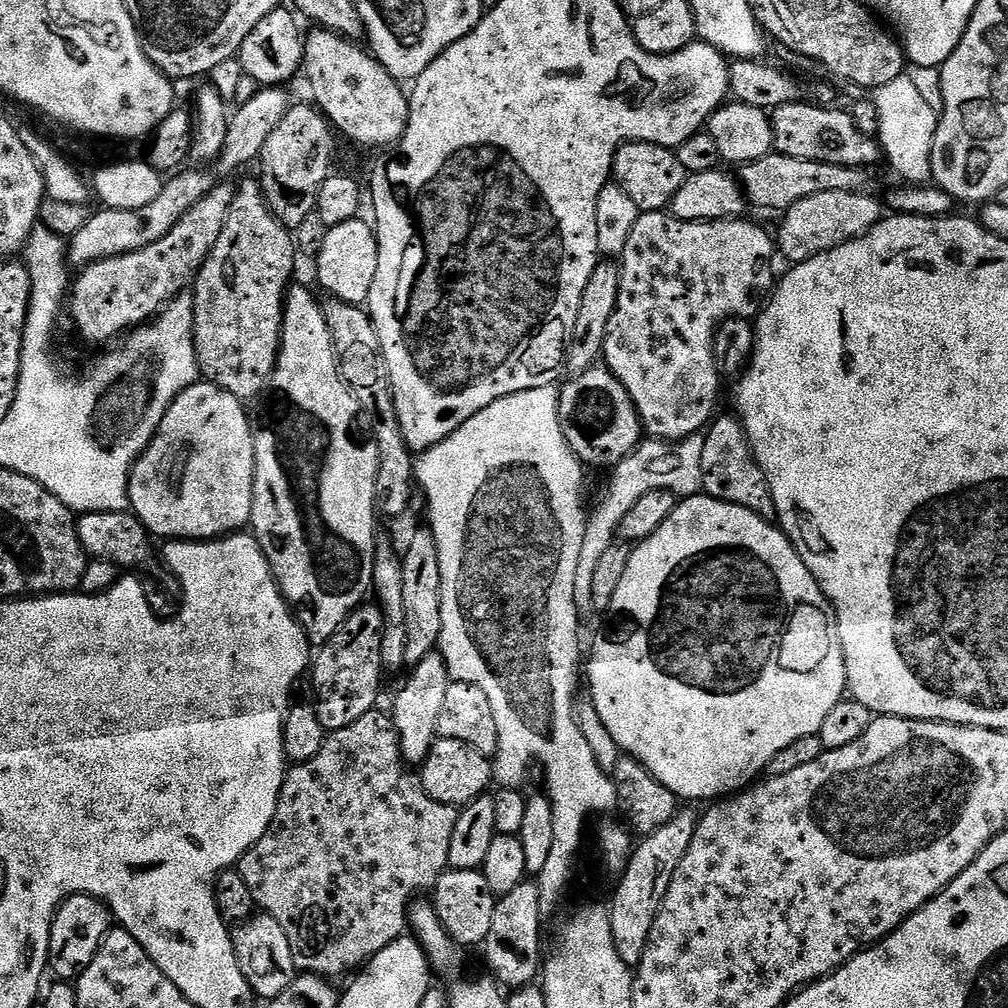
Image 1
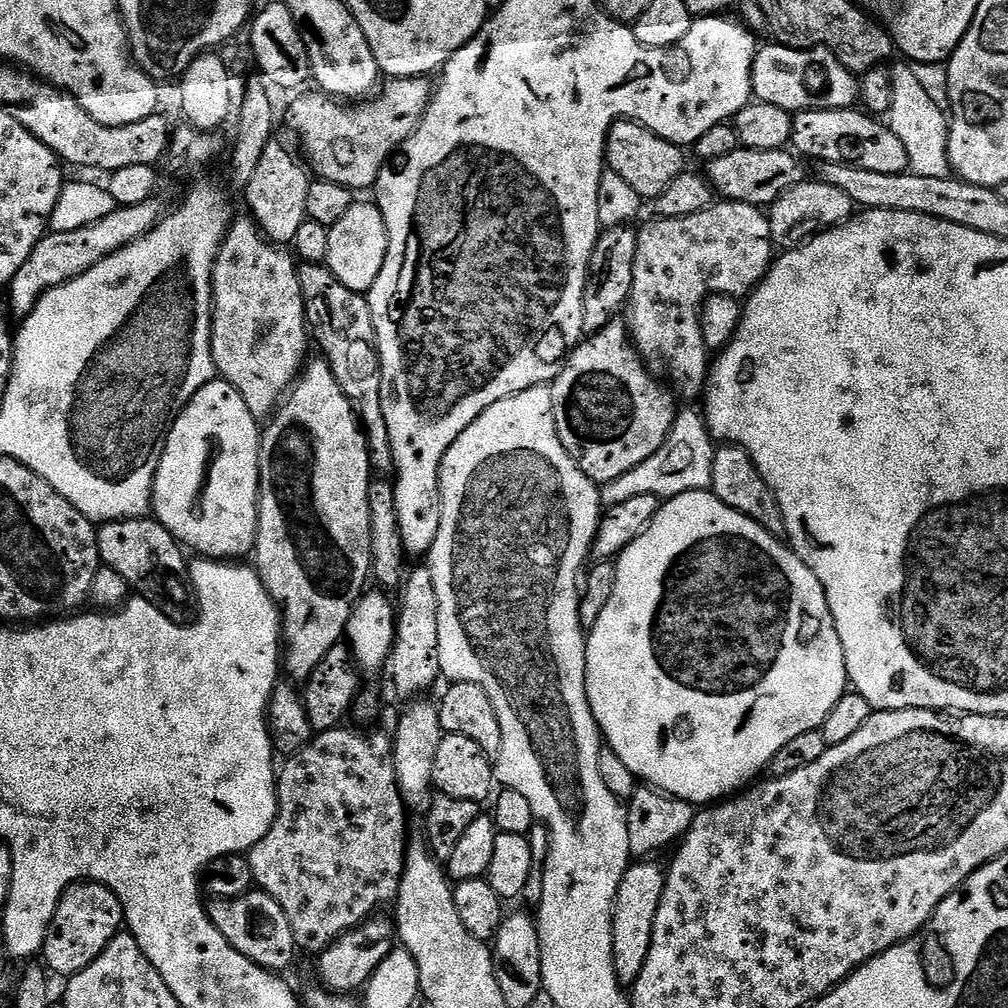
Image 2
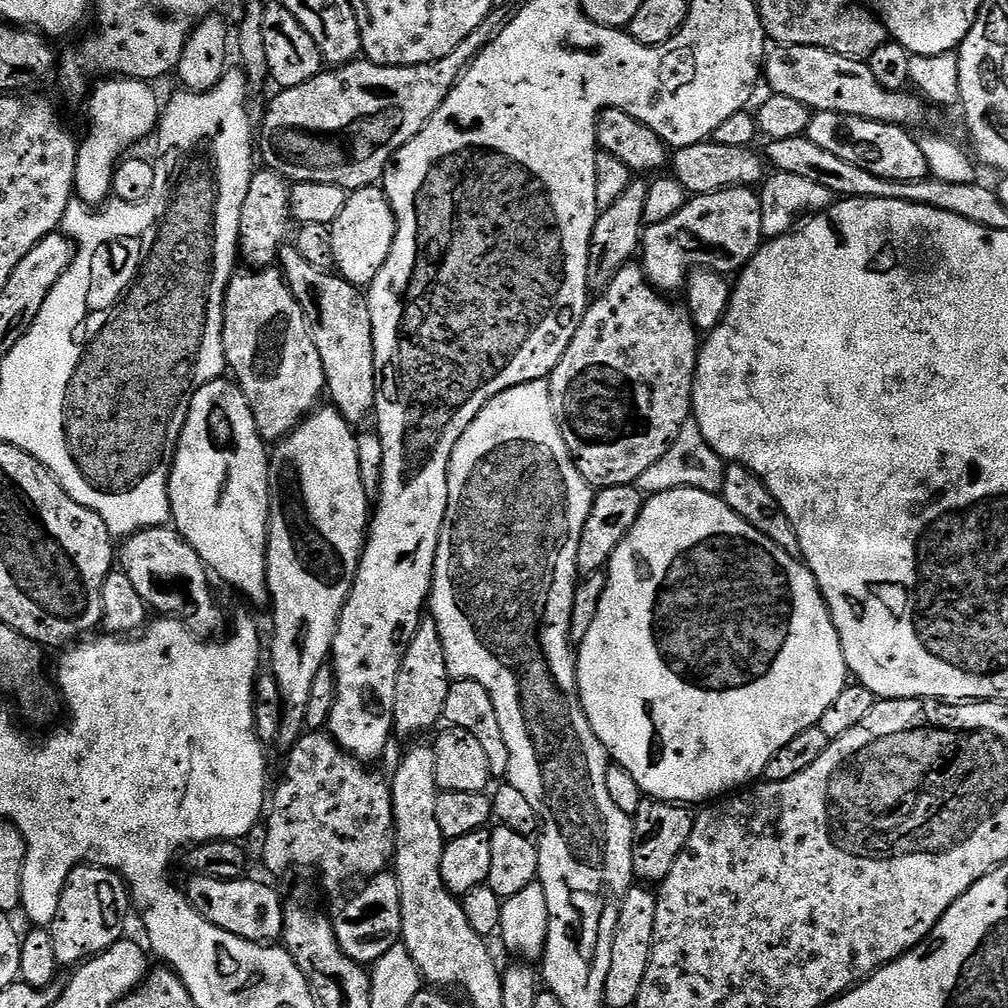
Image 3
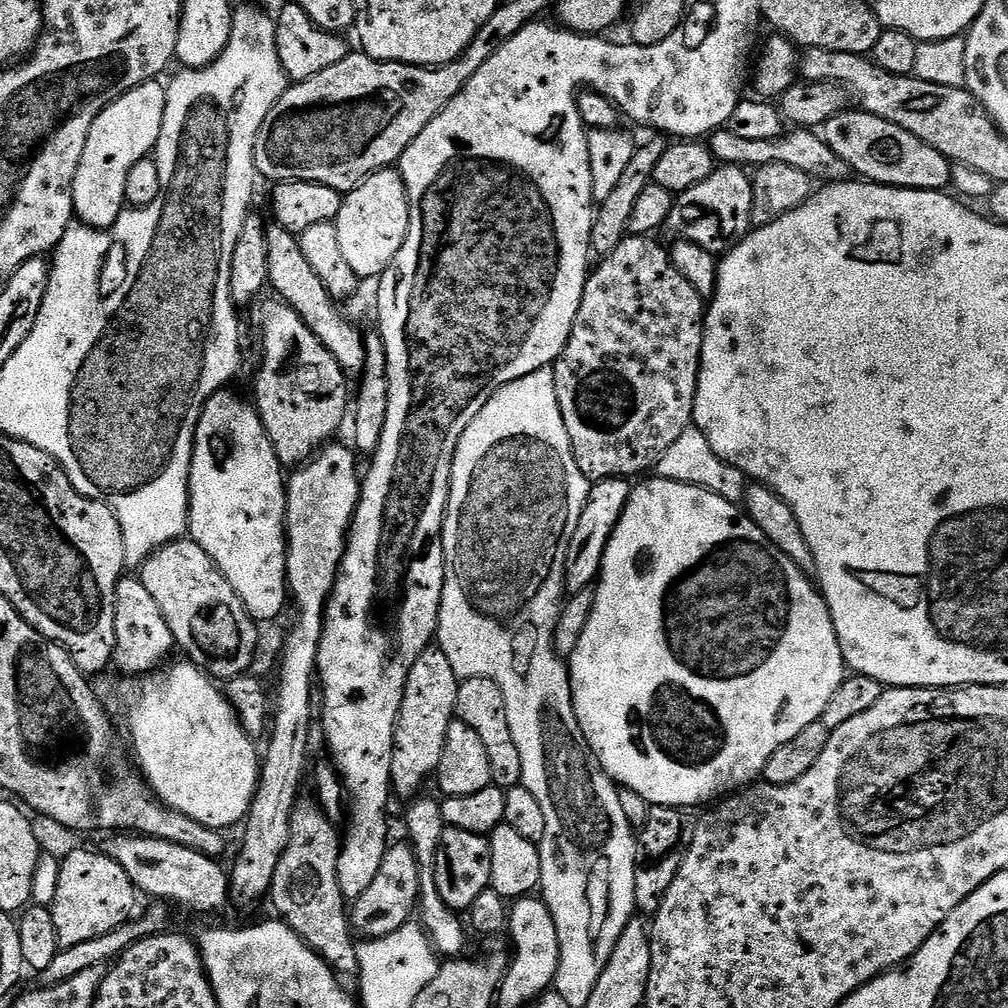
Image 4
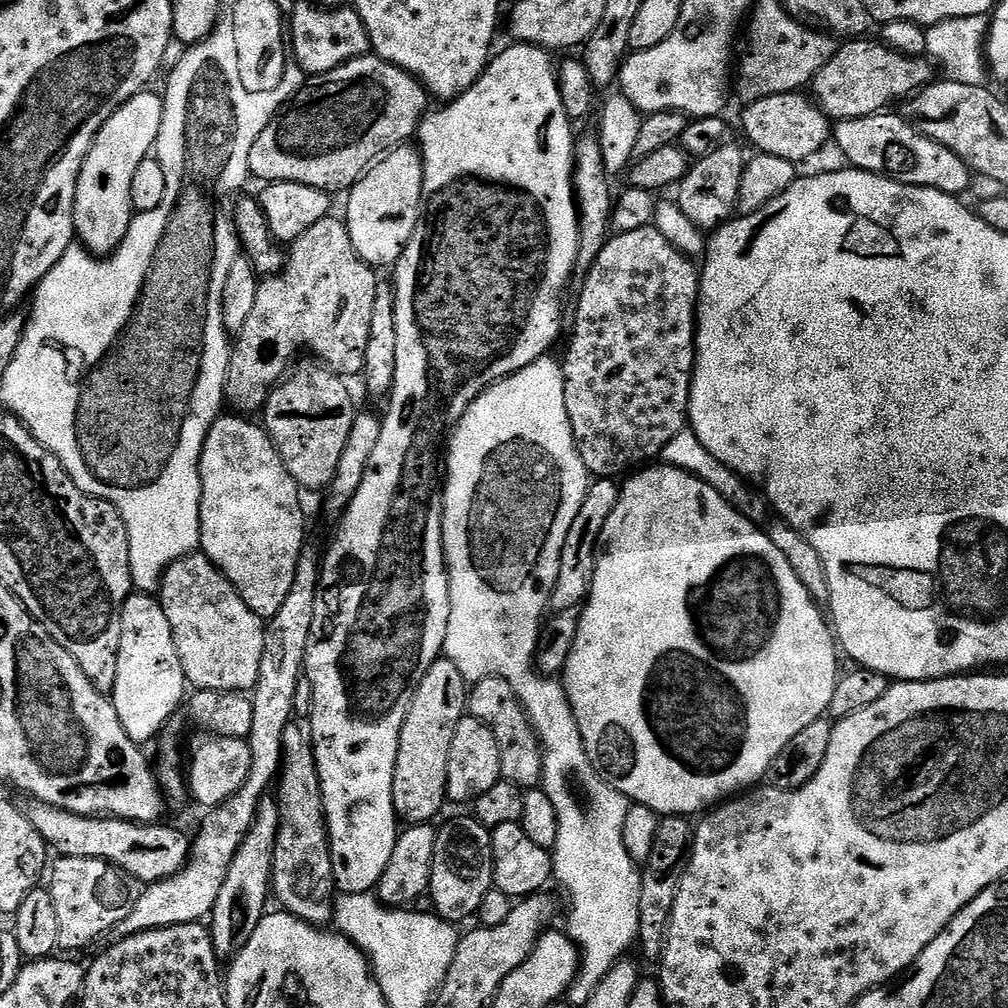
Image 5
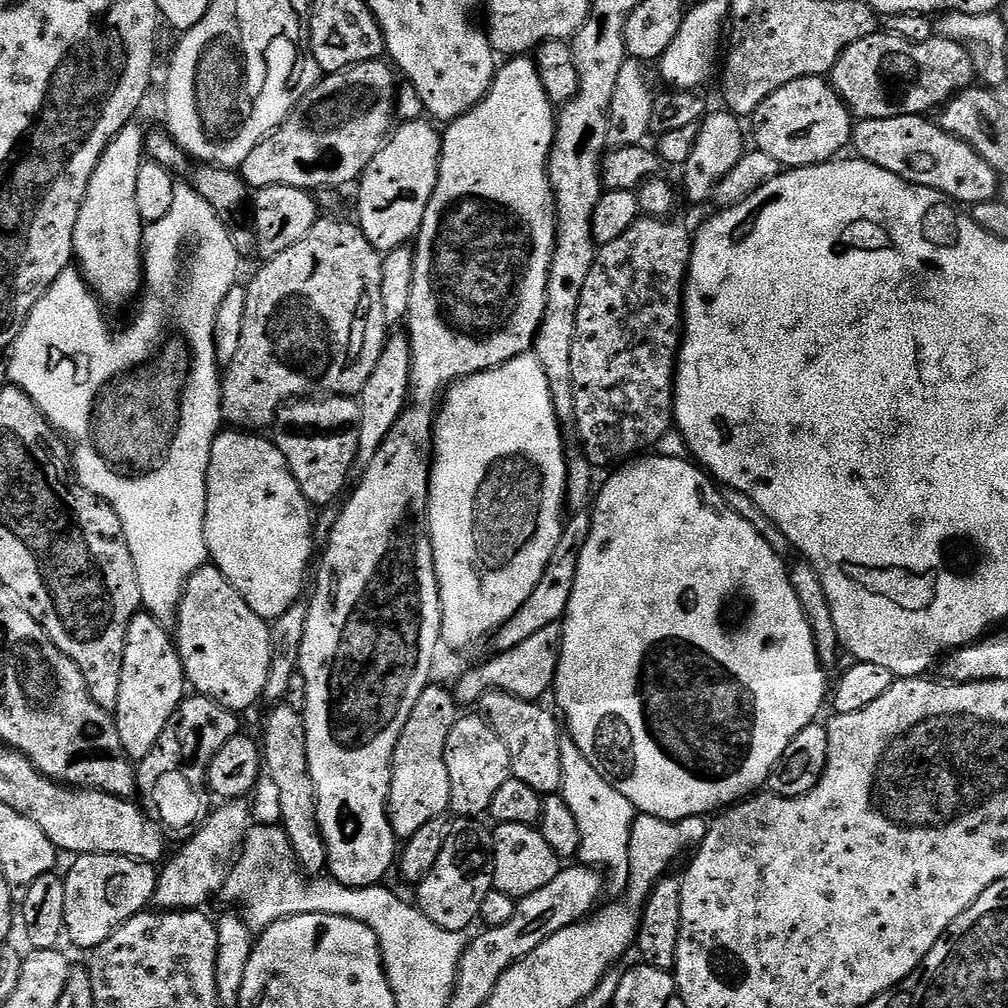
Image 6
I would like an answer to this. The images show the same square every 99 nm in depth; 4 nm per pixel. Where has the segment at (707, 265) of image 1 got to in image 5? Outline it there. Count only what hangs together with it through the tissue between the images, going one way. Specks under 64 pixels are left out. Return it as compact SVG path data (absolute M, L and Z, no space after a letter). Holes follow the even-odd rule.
M736 142L723 144L718 150L714 150L709 156L699 157L689 167L688 172L684 175L683 180L678 185L680 193L674 196L677 204L679 204L682 214L686 214L686 218L690 218L690 222L694 222L701 230L715 230L721 224L728 223L737 215L738 205L740 202L740 187L742 186L742 174L746 163L746 155L742 149L736 145Z

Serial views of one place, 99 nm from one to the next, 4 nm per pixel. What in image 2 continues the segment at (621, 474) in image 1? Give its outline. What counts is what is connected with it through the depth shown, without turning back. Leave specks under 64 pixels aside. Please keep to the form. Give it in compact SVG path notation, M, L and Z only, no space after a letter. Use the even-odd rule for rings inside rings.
M692 406L677 411L676 421L672 423L666 442L642 466L634 466L622 478L614 478L614 482L600 488L600 503L605 509L618 506L618 502L627 502L630 498L638 498L638 494L650 494L666 501L671 496L683 492L702 492L712 487L714 474L714 437L708 430L707 423L699 411Z

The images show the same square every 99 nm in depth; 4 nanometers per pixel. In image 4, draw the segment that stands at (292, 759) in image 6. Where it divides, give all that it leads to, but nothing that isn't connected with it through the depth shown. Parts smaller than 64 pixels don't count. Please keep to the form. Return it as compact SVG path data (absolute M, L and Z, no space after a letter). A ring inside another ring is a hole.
M315 799L296 801L290 818L290 838L278 862L278 870L274 870L270 901L276 907L275 915L289 924L331 968L340 974L356 974L360 970L356 957L357 941L352 940L354 929L350 912L338 886L342 836L332 824L335 824L333 817L326 815Z

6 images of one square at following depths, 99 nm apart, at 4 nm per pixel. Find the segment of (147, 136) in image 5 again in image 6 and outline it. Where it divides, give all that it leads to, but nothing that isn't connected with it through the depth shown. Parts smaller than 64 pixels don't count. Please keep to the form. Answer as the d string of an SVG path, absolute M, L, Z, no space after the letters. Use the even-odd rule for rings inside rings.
M127 124L106 146L90 186L86 186L78 226L74 226L75 263L80 263L78 268L88 287L105 305L124 304L141 293L145 227L170 210L178 183L169 169L155 162L140 168L140 159L146 156L146 132L138 124Z

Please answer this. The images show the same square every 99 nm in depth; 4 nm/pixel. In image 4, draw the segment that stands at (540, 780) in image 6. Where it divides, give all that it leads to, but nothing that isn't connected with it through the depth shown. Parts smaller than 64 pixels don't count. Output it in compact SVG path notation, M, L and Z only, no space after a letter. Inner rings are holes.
M481 676L461 680L456 703L456 719L470 726L470 730L474 730L474 734L482 738L482 746L486 746L486 754L490 754L493 785L505 790L521 787L522 758L518 758L518 746L514 746L514 738L510 734L510 722L506 722L506 698L498 682Z

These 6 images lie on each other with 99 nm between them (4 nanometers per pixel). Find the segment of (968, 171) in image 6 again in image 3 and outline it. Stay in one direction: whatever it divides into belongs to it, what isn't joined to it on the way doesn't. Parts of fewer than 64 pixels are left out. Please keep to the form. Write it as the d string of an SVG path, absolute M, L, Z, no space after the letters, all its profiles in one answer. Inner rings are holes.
M818 112L809 119L806 133L814 146L822 146L829 154L842 158L845 162L854 162L870 174L887 180L926 180L929 179L926 154L922 154L920 142L909 129L898 124L883 124L873 120L854 118L837 112Z

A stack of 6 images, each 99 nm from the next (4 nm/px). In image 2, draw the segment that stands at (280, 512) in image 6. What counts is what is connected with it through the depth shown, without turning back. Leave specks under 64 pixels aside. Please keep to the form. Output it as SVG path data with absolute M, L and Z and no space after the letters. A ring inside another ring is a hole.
M223 378L214 379L206 386L202 386L202 390L198 390L198 394L194 394L194 398L190 398L188 405L176 415L176 420L172 424L172 429L168 431L168 436L164 439L164 448L160 452L158 470L154 474L151 511L154 513L154 519L156 519L162 526L166 526L166 530L170 530L172 537L185 549L191 550L191 548L193 548L193 550L196 551L195 555L197 557L218 560L221 562L236 562L241 558L248 558L253 555L256 547L258 518L260 517L261 435L261 425L258 423L256 417L250 414L250 406L246 406L242 394L238 394L238 390L234 390L234 386L230 386Z

